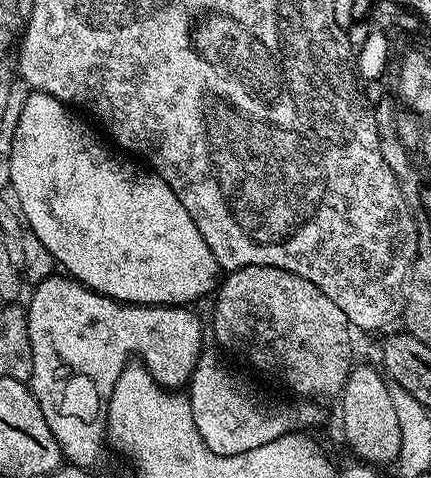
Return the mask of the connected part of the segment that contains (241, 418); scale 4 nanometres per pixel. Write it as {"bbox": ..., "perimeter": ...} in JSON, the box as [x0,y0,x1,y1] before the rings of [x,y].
{"bbox":[186,352,320,455],"perimeter":[[[201,352],[196,369],[186,386],[186,396],[194,411],[194,423],[198,427],[198,435],[218,455],[242,455],[244,449],[262,447],[262,443],[283,437],[285,433],[308,431],[311,425],[320,421],[320,409],[308,399],[300,399],[297,405],[287,405],[280,401],[277,405],[264,405],[260,401],[252,401],[248,393],[240,385],[236,385],[236,377],[232,369],[219,357],[221,354]]]}

